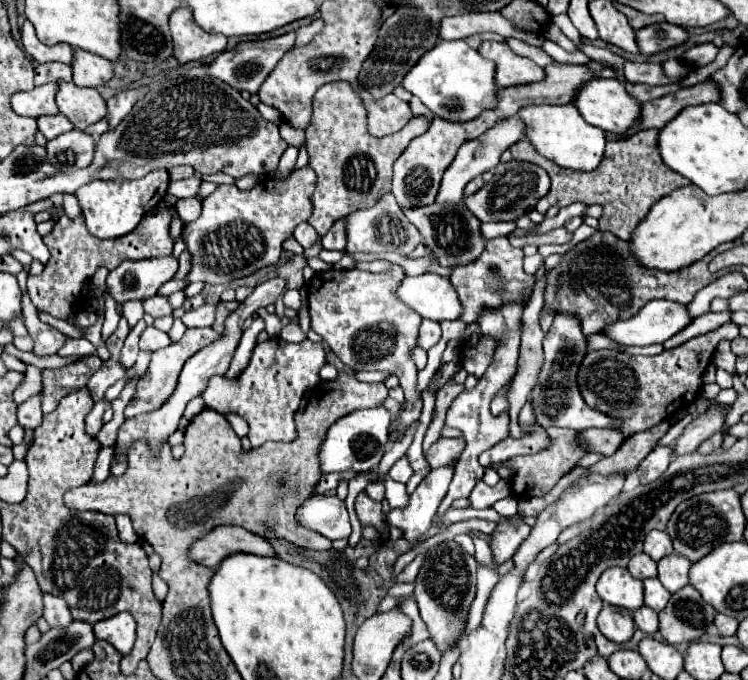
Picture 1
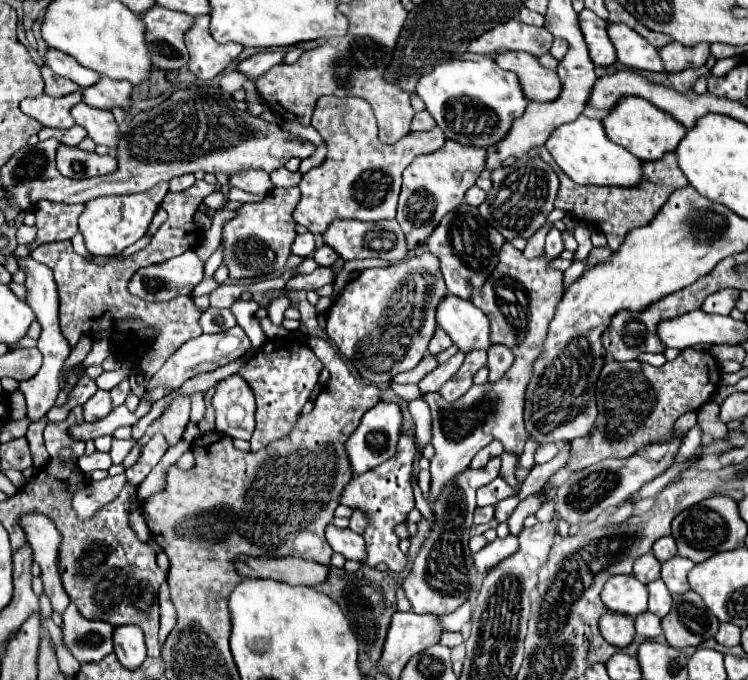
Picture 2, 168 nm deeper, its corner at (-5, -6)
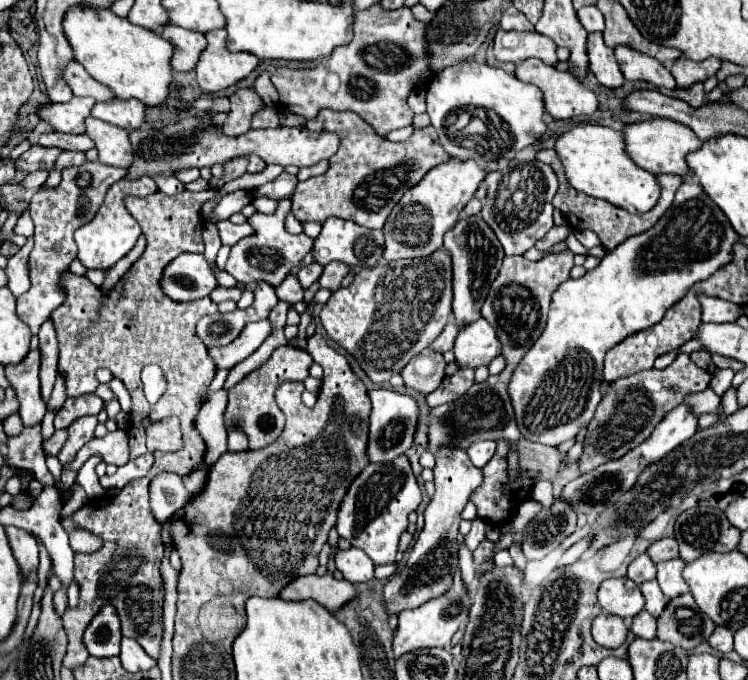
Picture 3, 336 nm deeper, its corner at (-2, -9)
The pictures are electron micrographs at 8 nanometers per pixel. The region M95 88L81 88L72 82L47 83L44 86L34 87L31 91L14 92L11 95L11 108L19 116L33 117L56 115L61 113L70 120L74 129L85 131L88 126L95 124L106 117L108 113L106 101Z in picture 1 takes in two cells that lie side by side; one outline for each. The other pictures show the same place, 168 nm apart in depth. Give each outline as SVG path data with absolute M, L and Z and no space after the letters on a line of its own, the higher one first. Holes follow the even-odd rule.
M59 81L56 103L59 111L70 120L74 129L85 131L88 126L106 117L106 101L95 88L81 88L72 82Z
M47 83L44 86L34 87L31 91L14 92L11 95L11 108L19 116L33 117L56 115L60 113L56 103L58 83Z

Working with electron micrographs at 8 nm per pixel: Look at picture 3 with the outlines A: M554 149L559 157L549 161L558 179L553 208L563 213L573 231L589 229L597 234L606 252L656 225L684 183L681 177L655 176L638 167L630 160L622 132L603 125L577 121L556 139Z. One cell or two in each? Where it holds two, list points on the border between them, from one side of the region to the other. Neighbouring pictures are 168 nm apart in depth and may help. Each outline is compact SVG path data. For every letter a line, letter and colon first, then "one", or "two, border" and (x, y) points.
A: two, border (559, 157), (566, 180), (578, 191), (632, 213), (646, 212), (659, 200), (657, 176)

